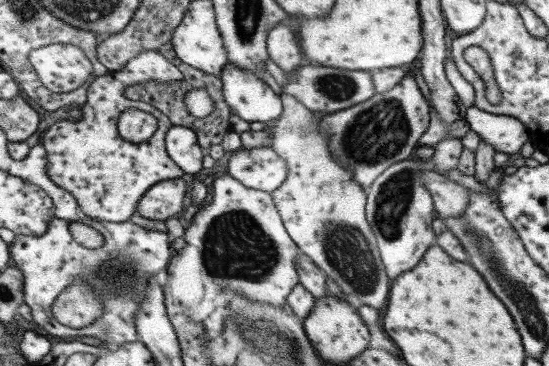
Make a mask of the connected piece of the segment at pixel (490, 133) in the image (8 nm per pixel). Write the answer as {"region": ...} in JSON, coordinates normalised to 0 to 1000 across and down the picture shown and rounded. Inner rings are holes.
{"region":[[[858,290],[847,303],[847,331],[874,383],[911,418],[933,423],[962,385],[954,342],[936,320],[883,309]]]}

